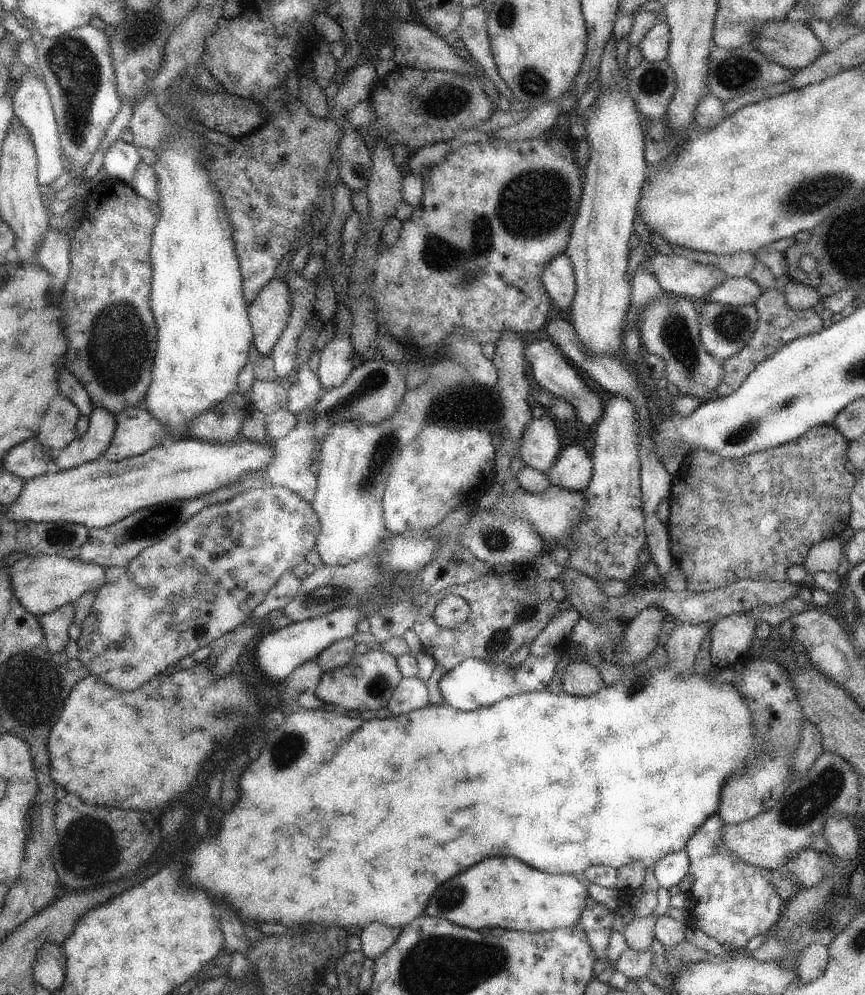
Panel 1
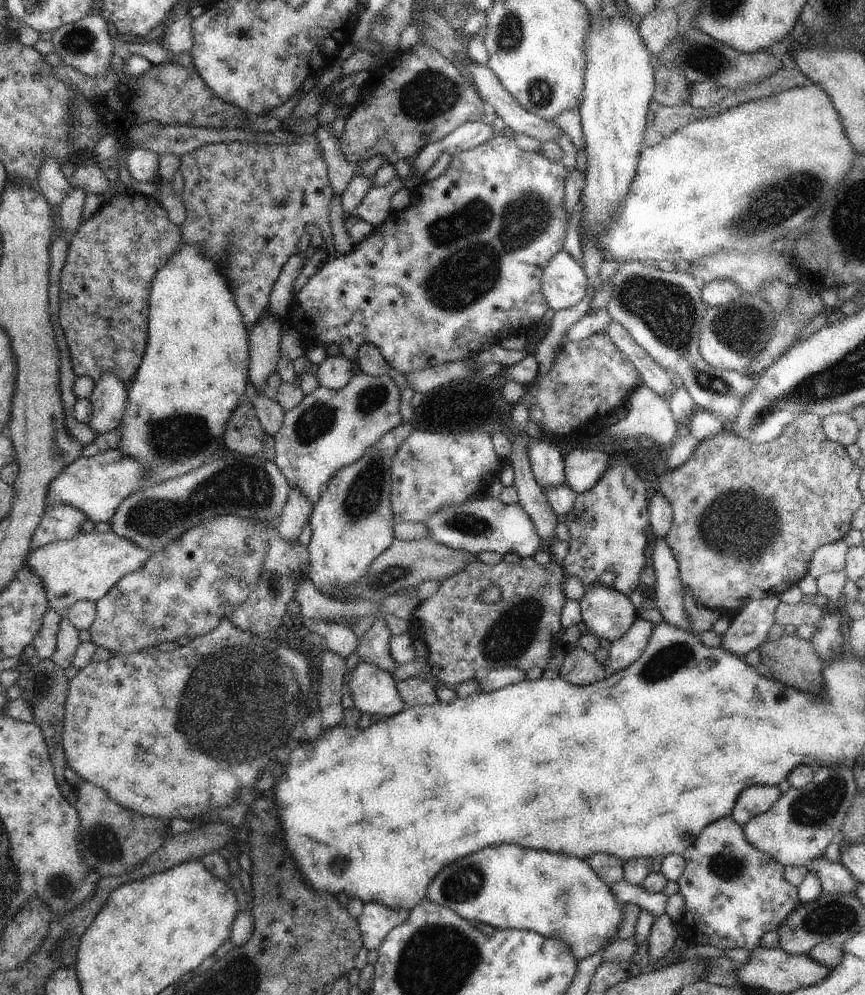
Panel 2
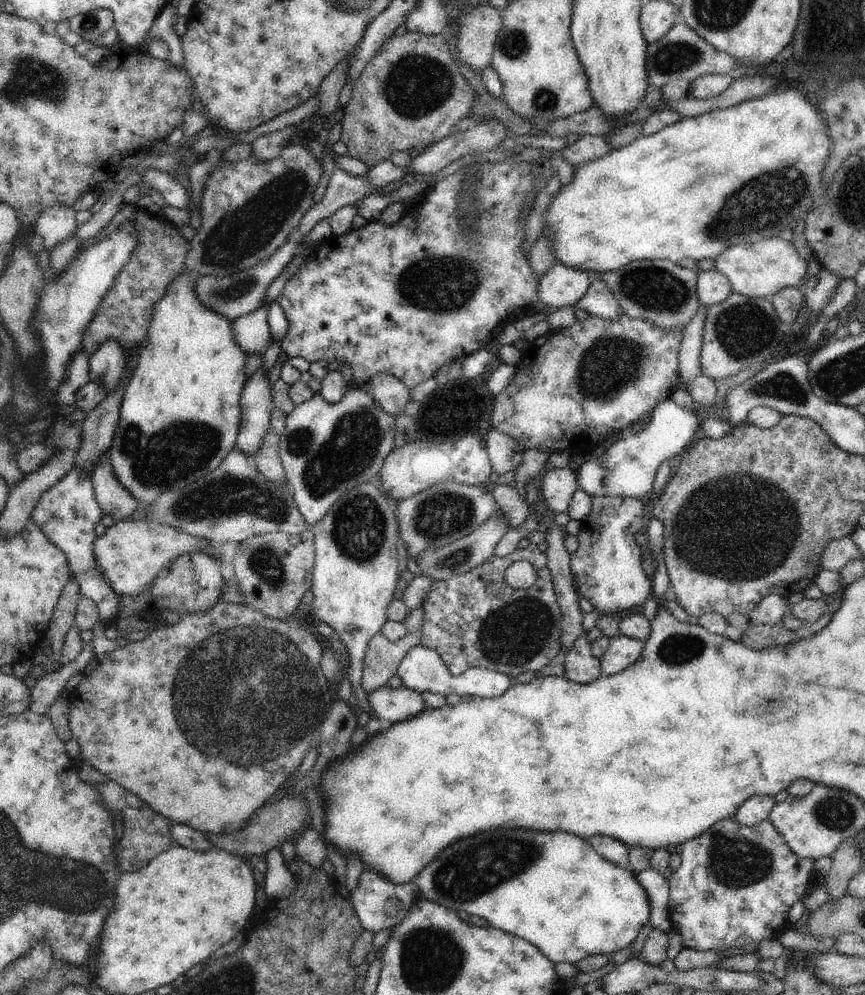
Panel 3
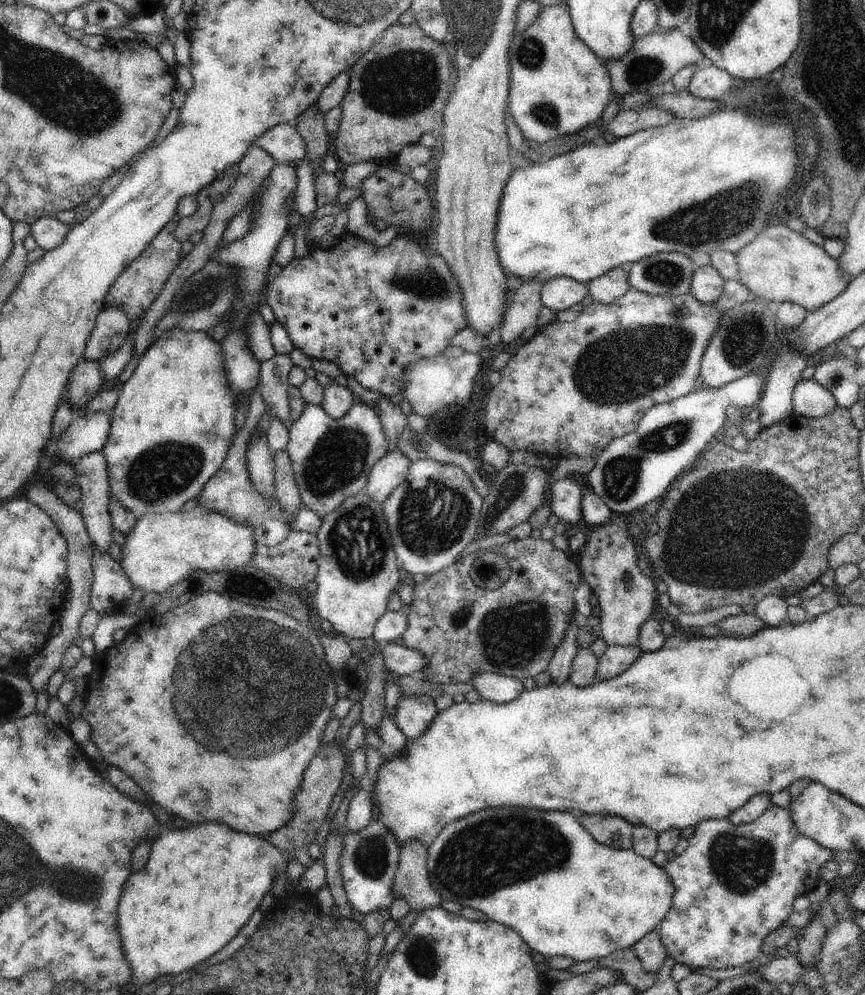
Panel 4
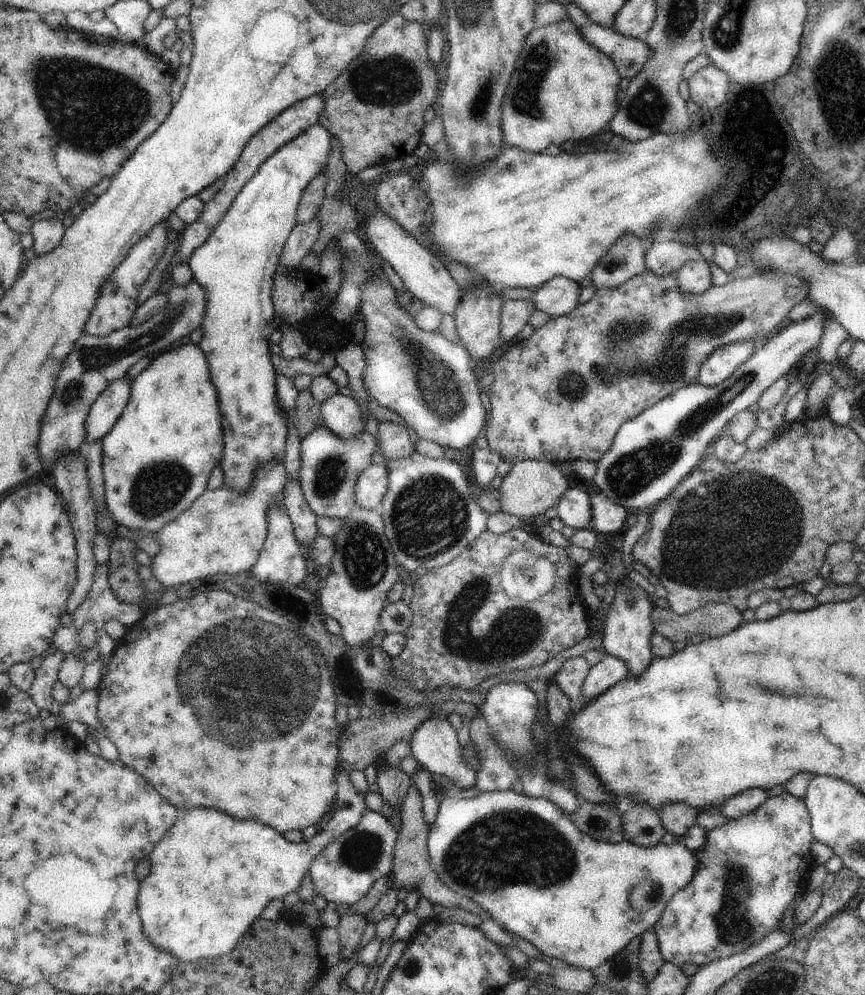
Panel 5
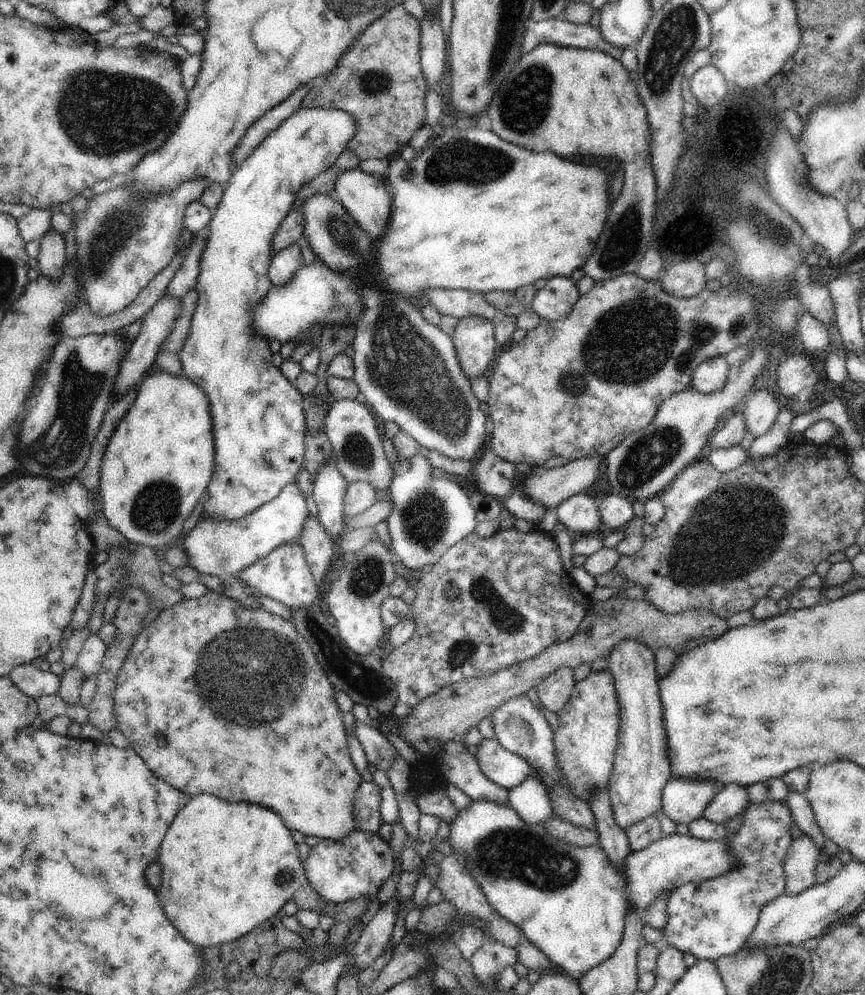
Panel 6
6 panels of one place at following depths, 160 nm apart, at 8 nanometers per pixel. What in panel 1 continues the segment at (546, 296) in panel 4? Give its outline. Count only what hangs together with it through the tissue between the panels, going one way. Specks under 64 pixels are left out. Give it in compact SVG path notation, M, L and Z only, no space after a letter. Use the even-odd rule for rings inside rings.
M566 254L554 258L541 278L557 308L568 310L576 296L575 271L570 258Z

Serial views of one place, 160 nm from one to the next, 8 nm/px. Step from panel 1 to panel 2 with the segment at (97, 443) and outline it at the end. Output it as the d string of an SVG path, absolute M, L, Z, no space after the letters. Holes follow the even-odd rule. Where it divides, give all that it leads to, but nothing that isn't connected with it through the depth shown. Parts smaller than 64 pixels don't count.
M112 373L104 375L89 397L92 403L91 421L87 424L96 435L110 433L121 424L127 407L128 390Z

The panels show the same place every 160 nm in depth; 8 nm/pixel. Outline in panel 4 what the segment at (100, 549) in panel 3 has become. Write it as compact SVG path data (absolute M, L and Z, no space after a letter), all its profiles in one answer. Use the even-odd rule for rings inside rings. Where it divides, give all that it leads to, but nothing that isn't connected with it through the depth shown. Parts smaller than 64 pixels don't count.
M198 506L185 512L143 514L132 531L125 534L125 542L121 546L123 559L119 563L124 574L130 579L133 590L142 590L146 594L157 592L161 595L170 586L182 582L196 570L212 573L248 566L247 562L252 558L256 546L253 530L252 527L235 523L223 514L210 513Z

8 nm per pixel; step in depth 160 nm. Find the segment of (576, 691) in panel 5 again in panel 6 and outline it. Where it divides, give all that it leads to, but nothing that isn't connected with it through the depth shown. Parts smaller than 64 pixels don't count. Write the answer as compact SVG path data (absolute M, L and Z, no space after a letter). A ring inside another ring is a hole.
M564 667L555 670L536 687L538 700L535 702L559 713L568 704L575 684L575 669Z

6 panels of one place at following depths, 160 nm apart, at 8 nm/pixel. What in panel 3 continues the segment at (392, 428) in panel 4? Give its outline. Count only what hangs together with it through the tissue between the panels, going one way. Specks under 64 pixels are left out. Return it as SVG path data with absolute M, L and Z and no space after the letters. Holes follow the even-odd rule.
M387 372L371 376L368 388L380 403L380 406L391 415L398 416L410 399L410 389L399 378Z

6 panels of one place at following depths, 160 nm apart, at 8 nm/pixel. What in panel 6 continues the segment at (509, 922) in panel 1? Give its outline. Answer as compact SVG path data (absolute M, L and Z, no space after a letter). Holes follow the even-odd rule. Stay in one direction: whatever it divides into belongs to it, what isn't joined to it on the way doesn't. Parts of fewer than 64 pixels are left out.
M488 799L471 801L449 824L450 835L443 847L465 859L468 874L483 890L493 910L515 924L534 946L573 978L581 979L589 970L607 961L620 946L625 922L631 911L644 912L661 895L686 883L699 883L727 873L735 859L727 854L727 840L703 841L675 833L664 835L641 851L632 851L616 866L599 843L581 847L547 831L547 822L528 824L512 805Z

